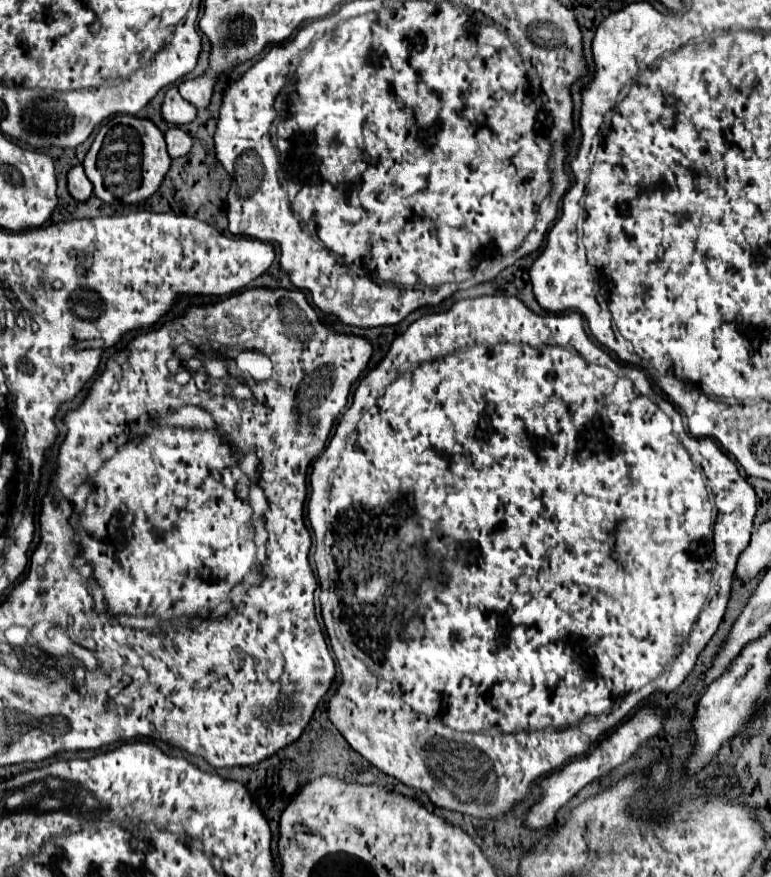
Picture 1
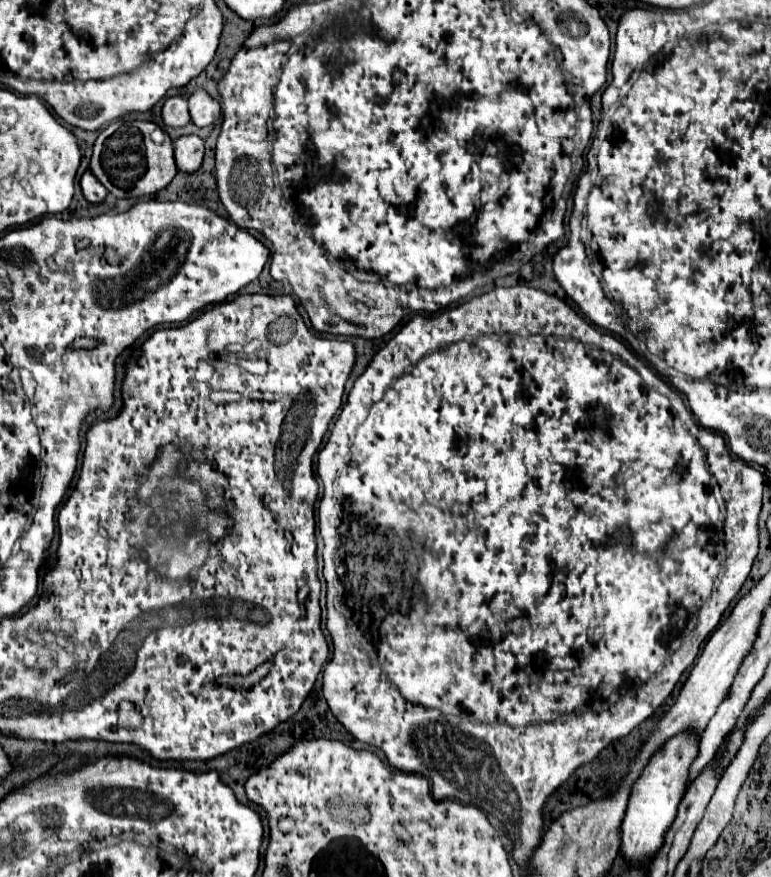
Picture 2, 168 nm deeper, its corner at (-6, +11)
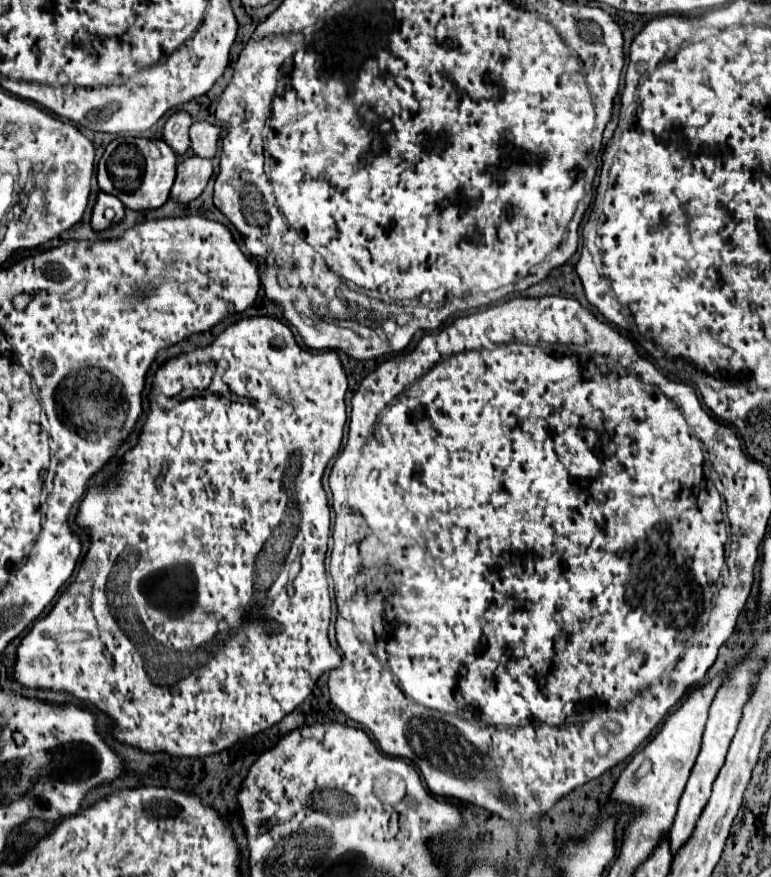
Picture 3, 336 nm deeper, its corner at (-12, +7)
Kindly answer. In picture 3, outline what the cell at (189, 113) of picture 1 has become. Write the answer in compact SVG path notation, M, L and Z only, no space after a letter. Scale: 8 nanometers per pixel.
M175 111L163 129L163 139L175 153L185 153L189 149L189 127L193 119L187 111Z

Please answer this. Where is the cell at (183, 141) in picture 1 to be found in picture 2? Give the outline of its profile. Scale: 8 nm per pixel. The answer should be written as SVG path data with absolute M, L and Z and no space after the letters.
M185 135L185 137L177 139L173 145L175 145L177 171L181 171L185 175L195 173L203 163L203 153L205 153L203 139L199 139L197 135Z

